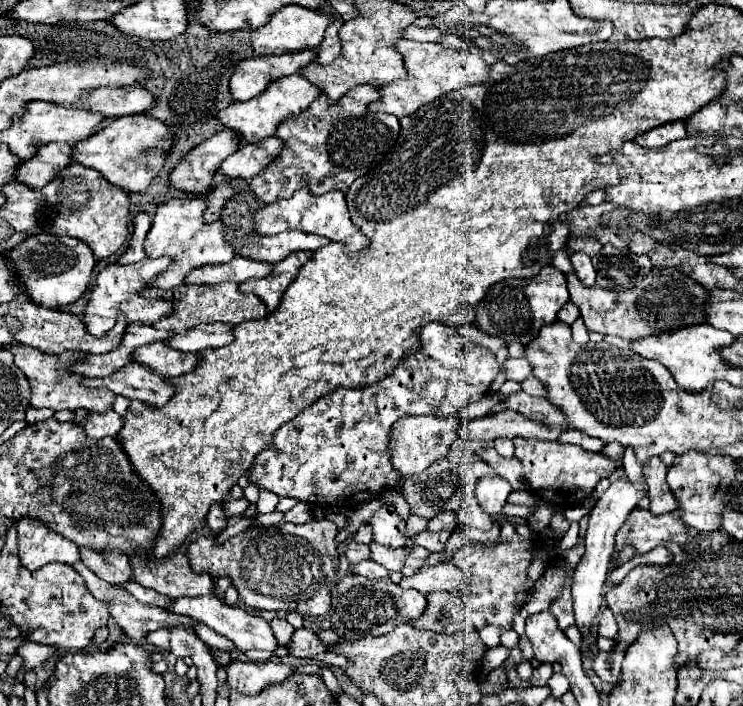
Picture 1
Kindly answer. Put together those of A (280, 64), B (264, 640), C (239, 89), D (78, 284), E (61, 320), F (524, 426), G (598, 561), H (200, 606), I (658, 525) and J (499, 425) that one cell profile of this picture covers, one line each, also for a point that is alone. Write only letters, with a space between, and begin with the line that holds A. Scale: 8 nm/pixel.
A C
B H
D
E
F J
G
I

